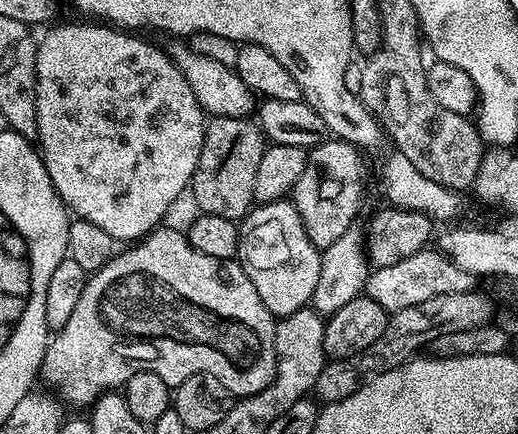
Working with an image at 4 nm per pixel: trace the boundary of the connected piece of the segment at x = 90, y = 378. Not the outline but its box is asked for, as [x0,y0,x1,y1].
[41,225,278,408]

